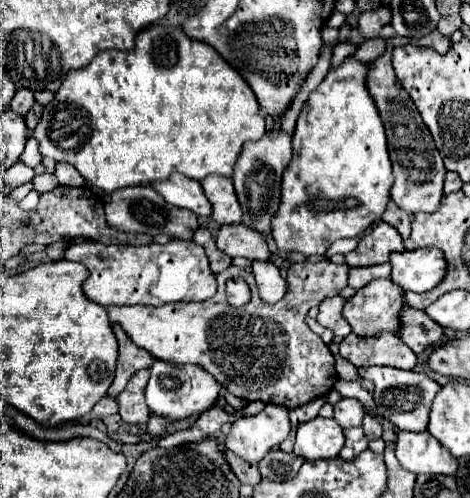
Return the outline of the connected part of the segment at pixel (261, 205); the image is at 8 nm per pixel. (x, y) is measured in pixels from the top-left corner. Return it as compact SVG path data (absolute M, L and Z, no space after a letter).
M281 128L267 132L261 140L255 144L243 144L243 152L239 154L239 160L235 164L233 172L233 184L237 190L239 204L243 208L243 224L267 234L271 228L271 218L275 216L281 200L281 176L287 164L291 162L293 156L293 144L291 144L291 134L283 132Z

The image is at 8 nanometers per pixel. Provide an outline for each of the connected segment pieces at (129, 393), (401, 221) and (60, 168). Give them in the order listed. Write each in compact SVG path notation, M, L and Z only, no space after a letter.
M139 370L127 382L127 388L117 396L119 400L119 416L135 426L145 426L149 418L149 408L145 404L145 384L149 380L149 370Z
M401 208L385 210L385 214L383 214L381 220L387 222L387 224L391 224L391 226L395 226L397 232L403 236L403 240L405 240L405 238L409 236L409 232L411 232L411 214L403 212Z
M57 162L55 176L57 176L57 180L59 180L61 186L85 186L83 176L77 172L75 166L71 166L67 162Z

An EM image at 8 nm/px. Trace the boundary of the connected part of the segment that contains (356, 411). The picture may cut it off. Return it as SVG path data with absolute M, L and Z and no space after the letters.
M341 398L337 404L333 404L333 418L337 420L337 424L341 428L349 428L349 426L361 426L365 408L359 400L355 398Z

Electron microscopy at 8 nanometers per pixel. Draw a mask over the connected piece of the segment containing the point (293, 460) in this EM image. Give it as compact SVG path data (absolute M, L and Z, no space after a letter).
M271 450L271 452L257 464L257 468L259 468L259 474L261 474L263 478L267 478L267 480L287 482L287 480L291 480L291 478L299 472L299 468L301 468L303 462L305 462L305 460L299 458L299 456L295 456L293 452L287 454L287 452Z

